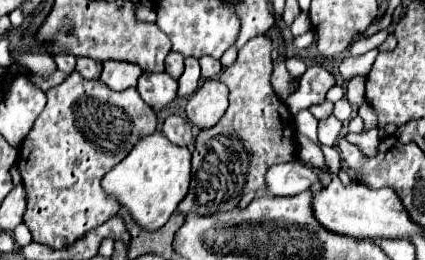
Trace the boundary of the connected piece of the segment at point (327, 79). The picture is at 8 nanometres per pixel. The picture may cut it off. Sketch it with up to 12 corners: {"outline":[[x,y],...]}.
{"outline":[[318,64],[302,75],[298,91],[286,99],[290,113],[322,103],[336,85]]}

